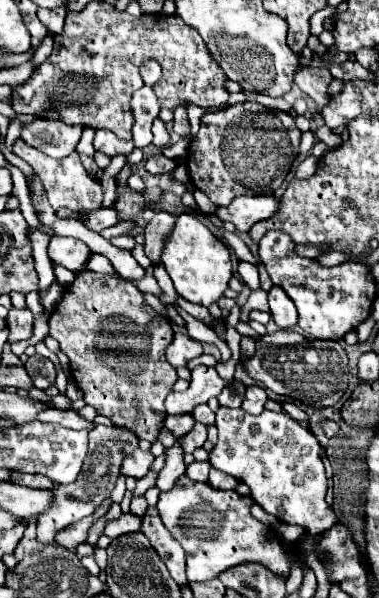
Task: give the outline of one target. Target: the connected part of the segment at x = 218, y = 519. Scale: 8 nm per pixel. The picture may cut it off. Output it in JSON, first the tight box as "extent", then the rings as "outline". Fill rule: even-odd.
{"extent":[157,474,309,582],"outline":[[[185,474],[175,482],[175,486],[169,492],[161,492],[159,502],[157,502],[157,510],[159,510],[163,526],[171,532],[171,536],[183,546],[183,550],[187,554],[187,578],[189,578],[189,582],[205,582],[205,580],[217,578],[219,572],[223,572],[225,568],[245,564],[245,562],[257,562],[281,578],[289,578],[289,572],[291,572],[295,562],[299,564],[301,570],[309,568],[305,562],[305,552],[297,544],[295,544],[295,550],[289,550],[277,538],[273,528],[261,524],[259,520],[255,520],[251,516],[251,512],[249,512],[251,504],[253,504],[253,500],[249,496],[239,496],[235,490],[209,488],[209,484],[201,484],[197,480],[191,480]]]}

